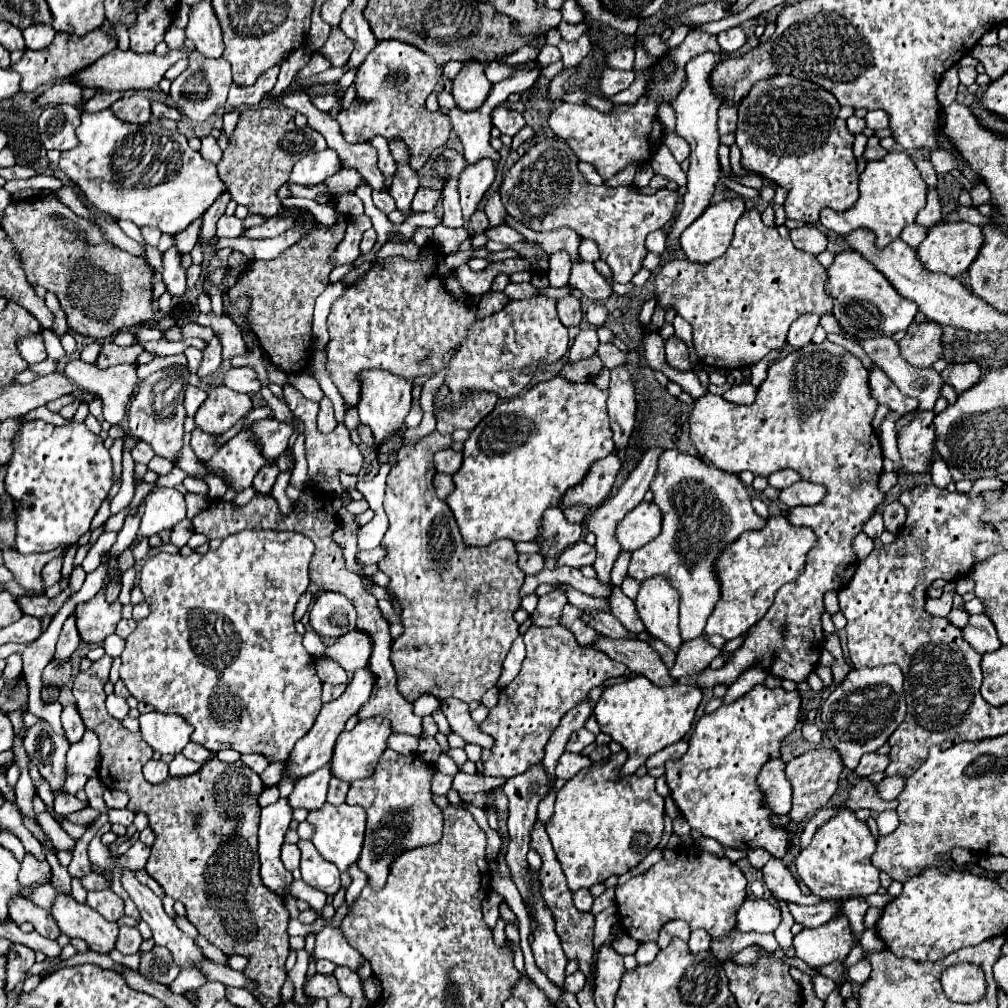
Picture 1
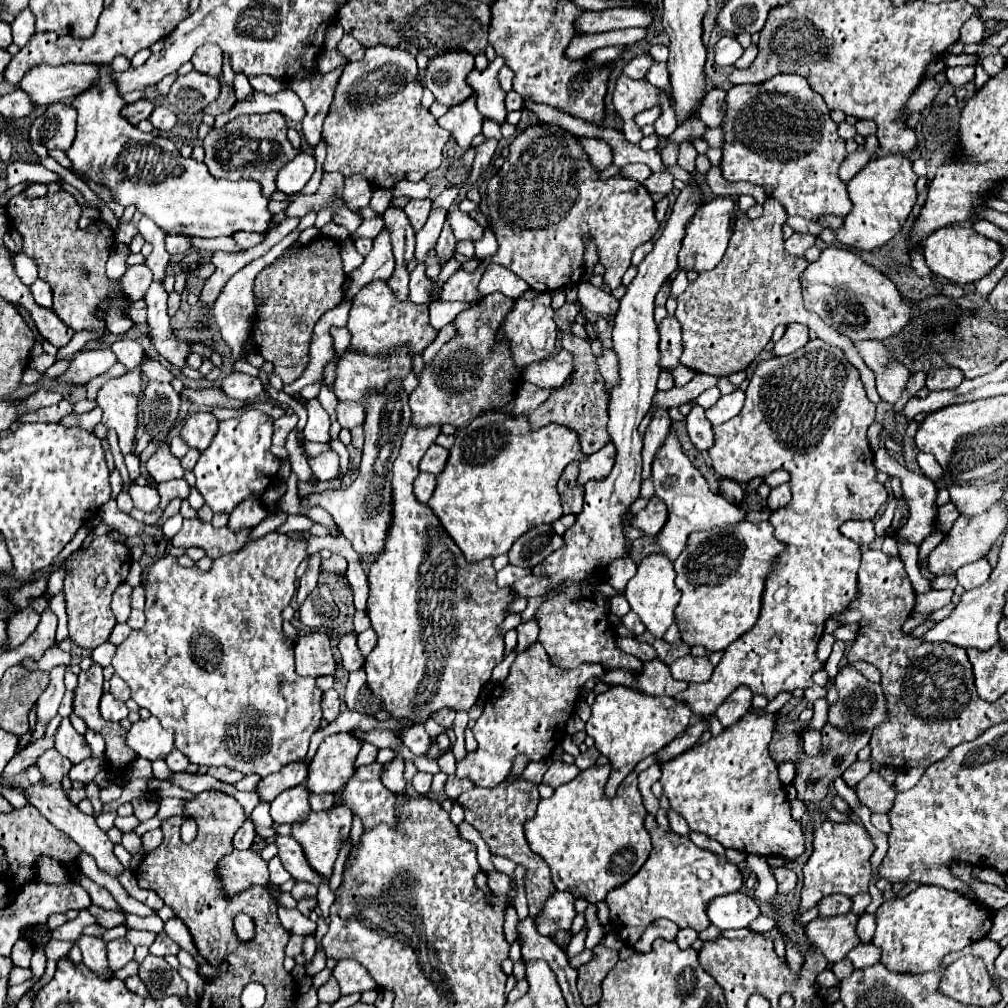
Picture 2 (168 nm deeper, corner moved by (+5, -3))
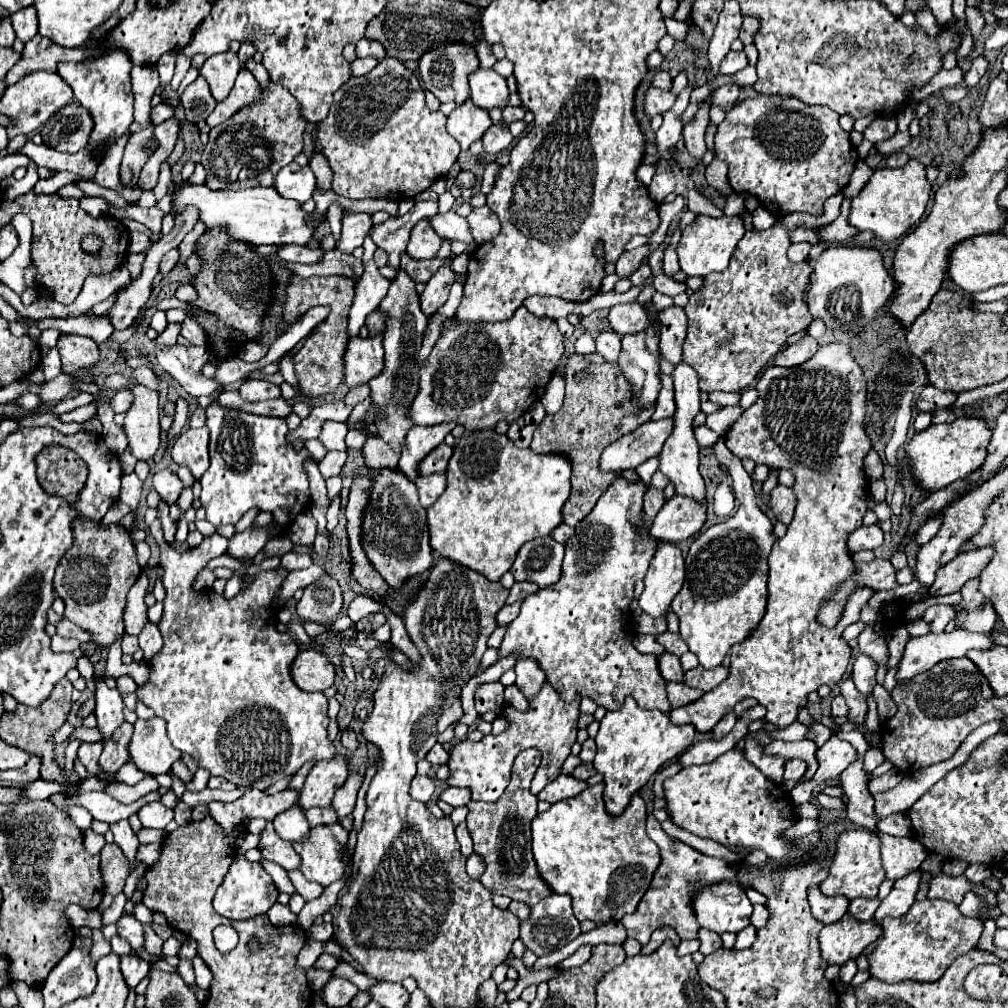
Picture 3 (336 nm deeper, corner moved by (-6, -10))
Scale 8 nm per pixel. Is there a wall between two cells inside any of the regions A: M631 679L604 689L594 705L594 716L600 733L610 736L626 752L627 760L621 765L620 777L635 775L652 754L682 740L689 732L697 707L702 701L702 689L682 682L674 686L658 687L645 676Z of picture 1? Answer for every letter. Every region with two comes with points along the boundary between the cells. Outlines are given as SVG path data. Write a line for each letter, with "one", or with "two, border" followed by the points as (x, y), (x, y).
A: one

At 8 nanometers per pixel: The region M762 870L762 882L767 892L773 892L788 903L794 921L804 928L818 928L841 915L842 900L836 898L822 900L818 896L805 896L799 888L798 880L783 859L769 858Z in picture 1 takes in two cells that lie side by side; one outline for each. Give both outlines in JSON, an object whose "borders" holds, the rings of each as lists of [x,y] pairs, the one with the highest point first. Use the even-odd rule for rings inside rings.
{"borders":[[[[769,858],[762,870],[762,882],[764,882],[767,892],[773,892],[786,903],[815,905],[822,901],[822,898],[818,898],[818,896],[805,896],[801,892],[798,880],[793,876],[788,864],[783,859]]],[[[830,898],[822,900],[815,905],[797,905],[788,903],[788,909],[795,919],[804,928],[818,928],[823,924],[833,920],[842,913],[842,900]]]]}

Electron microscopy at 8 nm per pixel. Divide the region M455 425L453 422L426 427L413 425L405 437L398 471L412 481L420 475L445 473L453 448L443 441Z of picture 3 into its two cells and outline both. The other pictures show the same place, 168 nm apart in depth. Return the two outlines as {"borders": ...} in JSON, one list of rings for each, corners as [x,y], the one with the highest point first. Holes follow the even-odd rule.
{"borders":[[[[453,422],[426,427],[413,425],[405,437],[398,462],[398,471],[401,471],[409,480],[416,480],[420,476],[418,473],[419,462],[422,462],[427,454],[442,444],[455,425]]],[[[442,442],[430,454],[427,454],[422,462],[419,462],[418,473],[421,476],[430,476],[433,473],[445,473],[452,452],[453,448]]]]}

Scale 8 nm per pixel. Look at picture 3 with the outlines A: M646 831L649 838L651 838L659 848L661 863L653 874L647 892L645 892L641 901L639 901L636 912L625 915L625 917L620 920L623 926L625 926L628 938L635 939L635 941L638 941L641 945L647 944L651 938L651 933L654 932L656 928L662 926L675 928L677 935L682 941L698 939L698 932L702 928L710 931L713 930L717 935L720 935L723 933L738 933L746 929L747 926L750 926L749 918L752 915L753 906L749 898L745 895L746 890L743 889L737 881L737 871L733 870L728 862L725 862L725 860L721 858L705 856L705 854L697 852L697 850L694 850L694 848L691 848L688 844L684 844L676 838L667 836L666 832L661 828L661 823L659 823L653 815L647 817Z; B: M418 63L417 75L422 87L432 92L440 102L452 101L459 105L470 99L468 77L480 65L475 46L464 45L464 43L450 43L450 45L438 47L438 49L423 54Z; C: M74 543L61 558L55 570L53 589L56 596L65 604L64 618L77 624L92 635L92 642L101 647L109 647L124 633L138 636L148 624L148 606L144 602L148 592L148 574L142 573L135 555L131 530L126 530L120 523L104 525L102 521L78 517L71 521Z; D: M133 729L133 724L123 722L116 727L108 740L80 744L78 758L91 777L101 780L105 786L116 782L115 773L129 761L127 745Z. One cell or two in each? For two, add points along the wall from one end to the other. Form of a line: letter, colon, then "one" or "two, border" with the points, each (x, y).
A: two, border (736, 880), (723, 880), (709, 886), (705, 885), (690, 899), (694, 917), (700, 928)
B: one
C: two, border (142, 573), (136, 578), (126, 593), (123, 613), (125, 632)
D: two, border (102, 742), (98, 764), (105, 772), (114, 773)

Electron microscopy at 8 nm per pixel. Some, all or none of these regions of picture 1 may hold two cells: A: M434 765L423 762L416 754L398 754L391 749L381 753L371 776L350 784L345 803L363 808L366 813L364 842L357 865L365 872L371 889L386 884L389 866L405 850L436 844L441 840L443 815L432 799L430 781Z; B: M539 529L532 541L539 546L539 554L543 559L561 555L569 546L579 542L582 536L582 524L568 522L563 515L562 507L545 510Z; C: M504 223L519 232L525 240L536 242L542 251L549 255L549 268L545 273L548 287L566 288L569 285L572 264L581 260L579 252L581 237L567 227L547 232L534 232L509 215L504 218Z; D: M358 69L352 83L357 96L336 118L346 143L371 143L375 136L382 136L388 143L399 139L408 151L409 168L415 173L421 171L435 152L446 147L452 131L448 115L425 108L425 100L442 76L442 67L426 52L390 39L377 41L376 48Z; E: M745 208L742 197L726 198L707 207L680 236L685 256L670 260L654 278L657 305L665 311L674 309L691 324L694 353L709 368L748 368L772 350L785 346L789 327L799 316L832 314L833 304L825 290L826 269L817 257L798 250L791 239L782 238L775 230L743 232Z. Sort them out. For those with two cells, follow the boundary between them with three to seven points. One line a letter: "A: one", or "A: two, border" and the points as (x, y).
A: one
B: one
C: two, border (549, 255), (555, 251), (563, 250), (568, 255), (571, 265)
D: one
E: two, border (741, 216), (736, 220), (728, 246), (716, 258), (704, 264), (683, 258)

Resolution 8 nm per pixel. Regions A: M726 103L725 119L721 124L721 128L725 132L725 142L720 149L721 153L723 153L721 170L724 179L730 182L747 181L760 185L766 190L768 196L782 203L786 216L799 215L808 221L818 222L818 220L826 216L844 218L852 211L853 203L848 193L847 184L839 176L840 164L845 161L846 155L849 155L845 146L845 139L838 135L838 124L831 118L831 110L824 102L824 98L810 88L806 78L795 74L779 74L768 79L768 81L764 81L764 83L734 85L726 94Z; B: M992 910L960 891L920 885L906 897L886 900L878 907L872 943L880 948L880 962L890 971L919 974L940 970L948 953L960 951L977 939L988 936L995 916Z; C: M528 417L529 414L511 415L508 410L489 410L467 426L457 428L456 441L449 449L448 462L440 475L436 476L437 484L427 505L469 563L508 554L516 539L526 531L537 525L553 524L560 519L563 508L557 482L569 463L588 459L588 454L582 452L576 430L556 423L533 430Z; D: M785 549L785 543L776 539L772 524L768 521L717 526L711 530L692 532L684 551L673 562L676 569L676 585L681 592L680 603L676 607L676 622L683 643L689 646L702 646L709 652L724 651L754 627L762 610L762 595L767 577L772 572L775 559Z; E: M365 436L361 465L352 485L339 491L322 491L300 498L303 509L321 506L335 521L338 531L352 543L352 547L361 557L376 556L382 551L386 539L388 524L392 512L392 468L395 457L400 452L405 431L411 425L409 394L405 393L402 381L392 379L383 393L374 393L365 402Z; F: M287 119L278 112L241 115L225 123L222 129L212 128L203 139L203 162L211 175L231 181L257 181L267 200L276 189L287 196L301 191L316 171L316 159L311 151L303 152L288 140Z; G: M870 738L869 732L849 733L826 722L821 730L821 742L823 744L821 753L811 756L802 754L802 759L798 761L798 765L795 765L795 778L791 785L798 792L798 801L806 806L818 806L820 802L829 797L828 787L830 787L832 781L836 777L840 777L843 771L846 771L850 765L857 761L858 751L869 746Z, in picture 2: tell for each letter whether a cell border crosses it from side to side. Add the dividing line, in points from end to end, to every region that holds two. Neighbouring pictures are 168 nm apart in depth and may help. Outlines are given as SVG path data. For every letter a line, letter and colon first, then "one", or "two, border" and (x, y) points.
A: one
B: one
C: one
D: one
E: one
F: two, border (302, 151), (292, 157), (276, 173), (275, 185), (277, 188)
G: one

